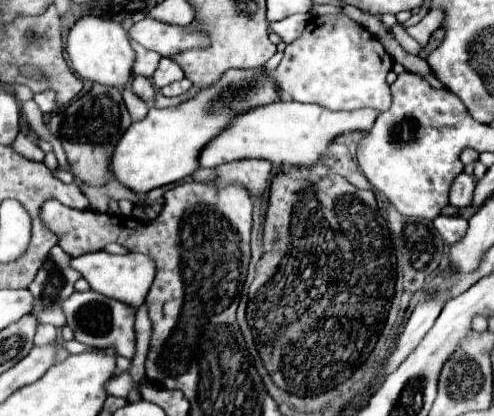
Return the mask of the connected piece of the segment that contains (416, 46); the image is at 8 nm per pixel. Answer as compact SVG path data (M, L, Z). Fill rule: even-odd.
M398 25L398 27L394 27L394 35L396 35L396 41L408 51L408 53L420 53L420 49L422 49L422 45L420 43L416 43L406 31L404 31L404 27L402 25Z

